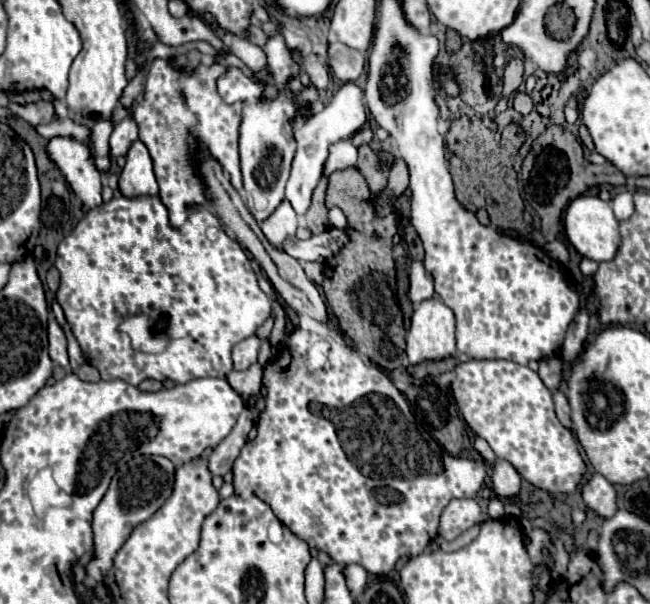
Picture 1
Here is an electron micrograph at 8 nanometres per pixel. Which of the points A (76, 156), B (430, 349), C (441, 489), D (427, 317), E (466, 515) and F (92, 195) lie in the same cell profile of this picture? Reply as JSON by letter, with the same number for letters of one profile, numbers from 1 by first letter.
{"A":1,"B":2,"C":3,"D":2,"E":4,"F":1}

